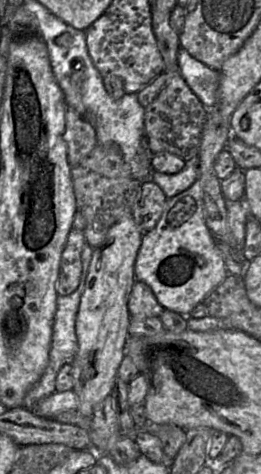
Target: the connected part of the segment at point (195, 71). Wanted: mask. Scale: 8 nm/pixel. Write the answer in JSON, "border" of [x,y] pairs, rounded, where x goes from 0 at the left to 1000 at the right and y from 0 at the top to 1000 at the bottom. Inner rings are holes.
{"border":[[[705,101],[686,103],[678,120],[693,160],[724,186],[785,228],[824,230],[839,184],[839,150],[812,148],[751,127]]]}

